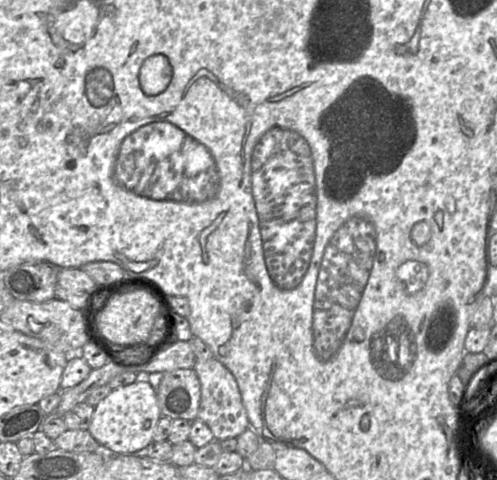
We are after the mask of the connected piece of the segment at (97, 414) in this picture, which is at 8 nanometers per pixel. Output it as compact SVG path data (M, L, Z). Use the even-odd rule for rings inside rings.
M136 381L113 389L95 407L88 431L110 454L134 454L153 442L156 426L162 417L156 390L147 381Z

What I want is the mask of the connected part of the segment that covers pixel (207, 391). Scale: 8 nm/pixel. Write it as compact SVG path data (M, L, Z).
M215 358L196 361L193 369L201 384L201 401L197 418L211 429L214 440L237 438L250 427L250 424L235 377L227 367Z

